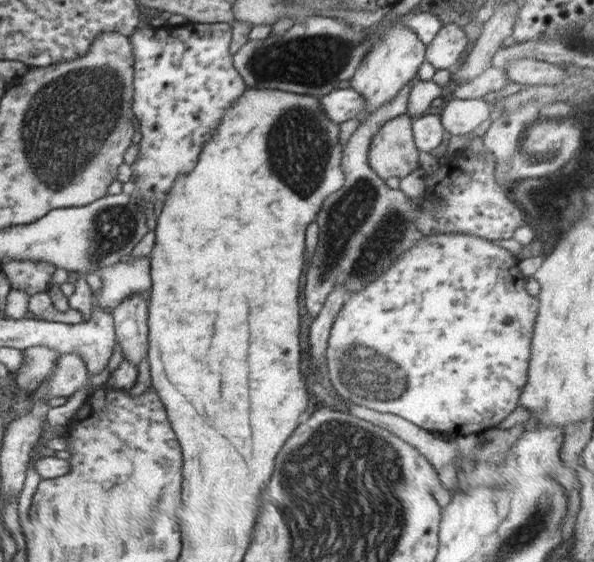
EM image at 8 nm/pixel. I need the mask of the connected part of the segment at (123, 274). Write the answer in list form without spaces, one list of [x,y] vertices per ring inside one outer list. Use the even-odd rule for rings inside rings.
[[[130,256],[121,258],[118,263],[105,267],[98,271],[98,275],[102,281],[102,294],[98,298],[100,307],[107,312],[112,311],[125,297],[132,294],[144,294],[148,297],[151,289],[151,265],[148,256],[134,258],[129,261]]]

